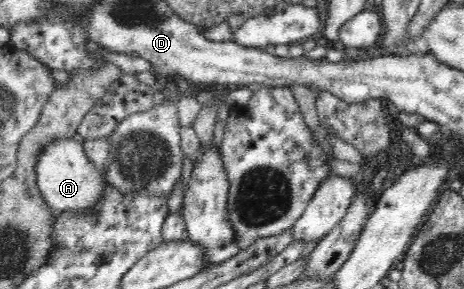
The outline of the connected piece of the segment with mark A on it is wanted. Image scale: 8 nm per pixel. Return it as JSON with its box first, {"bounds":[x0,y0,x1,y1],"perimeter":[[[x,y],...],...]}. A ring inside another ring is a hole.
{"bounds":[36,138,102,212],"perimeter":[[[56,138],[48,142],[36,158],[36,182],[44,200],[53,212],[90,211],[102,202],[102,177],[86,157],[80,138]]]}

